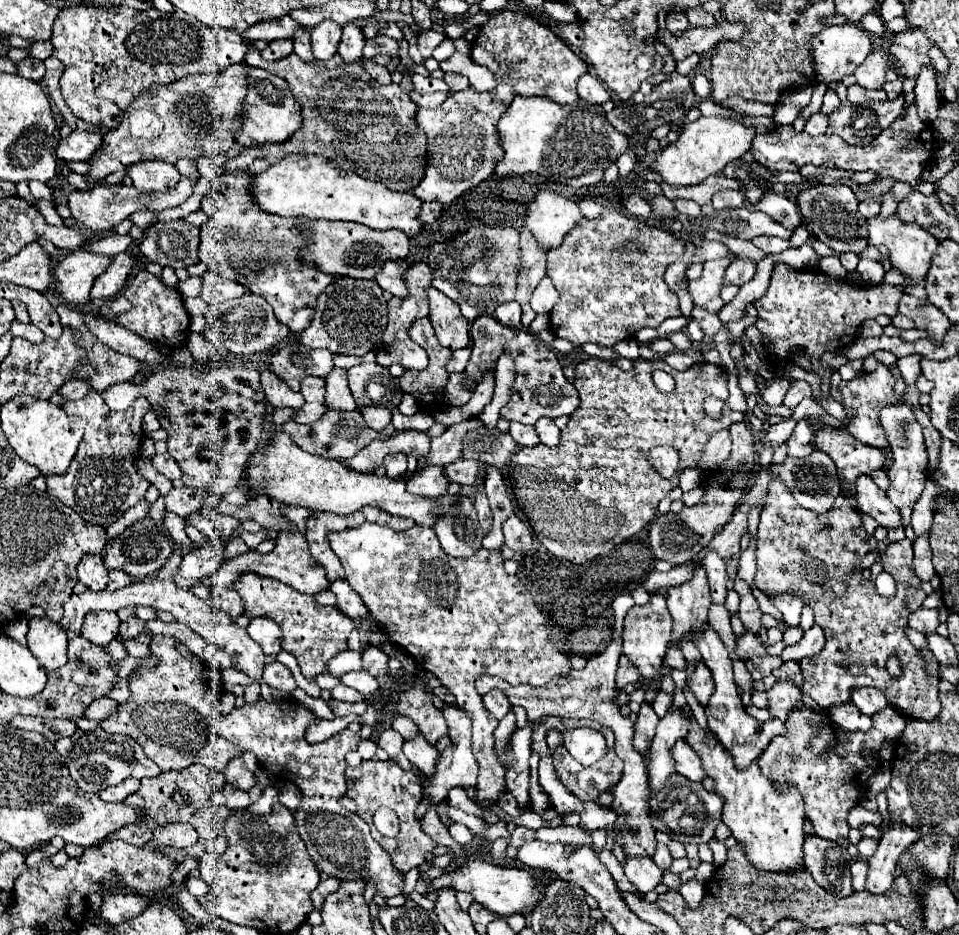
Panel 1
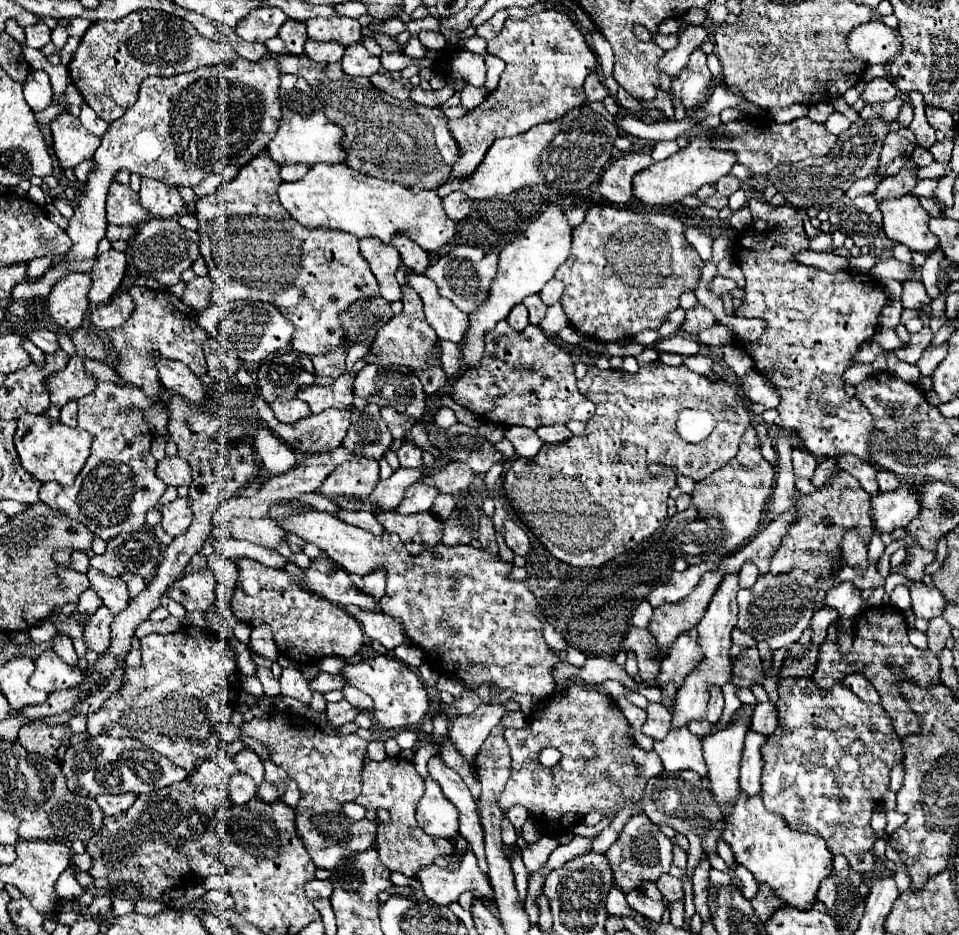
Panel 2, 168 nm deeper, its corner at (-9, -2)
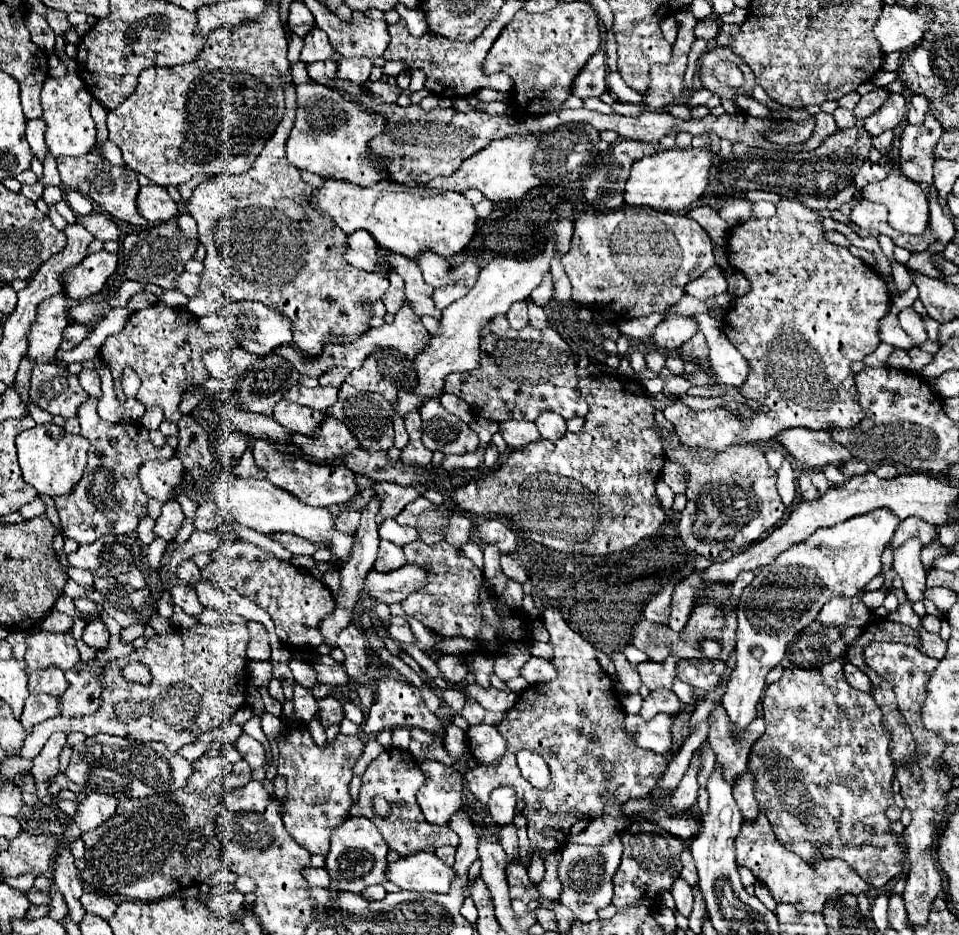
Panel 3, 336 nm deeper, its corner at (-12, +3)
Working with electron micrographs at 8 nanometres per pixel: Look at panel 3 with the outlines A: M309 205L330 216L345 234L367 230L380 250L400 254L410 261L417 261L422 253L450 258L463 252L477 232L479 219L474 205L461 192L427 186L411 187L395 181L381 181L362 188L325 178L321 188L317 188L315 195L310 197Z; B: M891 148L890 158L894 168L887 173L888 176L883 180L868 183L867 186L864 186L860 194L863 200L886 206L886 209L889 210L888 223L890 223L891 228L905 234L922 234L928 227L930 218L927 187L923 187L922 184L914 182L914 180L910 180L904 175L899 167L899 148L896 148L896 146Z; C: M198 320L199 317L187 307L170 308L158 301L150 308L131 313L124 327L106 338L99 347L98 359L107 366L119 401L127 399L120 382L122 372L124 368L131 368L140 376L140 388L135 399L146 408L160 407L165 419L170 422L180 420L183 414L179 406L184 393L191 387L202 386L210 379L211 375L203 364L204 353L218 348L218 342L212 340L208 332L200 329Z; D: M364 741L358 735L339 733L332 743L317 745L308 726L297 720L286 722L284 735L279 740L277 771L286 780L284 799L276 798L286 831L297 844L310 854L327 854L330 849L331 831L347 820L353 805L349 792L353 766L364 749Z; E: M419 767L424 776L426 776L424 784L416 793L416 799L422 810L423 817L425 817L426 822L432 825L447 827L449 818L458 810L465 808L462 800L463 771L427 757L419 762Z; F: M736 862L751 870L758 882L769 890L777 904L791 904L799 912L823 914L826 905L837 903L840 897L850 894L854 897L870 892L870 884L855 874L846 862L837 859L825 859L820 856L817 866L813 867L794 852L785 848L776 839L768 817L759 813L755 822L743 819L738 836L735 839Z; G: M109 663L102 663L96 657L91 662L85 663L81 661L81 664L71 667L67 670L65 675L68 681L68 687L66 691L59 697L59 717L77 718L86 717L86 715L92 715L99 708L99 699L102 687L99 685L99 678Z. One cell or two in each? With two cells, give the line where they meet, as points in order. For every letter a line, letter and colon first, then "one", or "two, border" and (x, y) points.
A: one
B: one
C: one
D: one
E: one
F: one
G: one

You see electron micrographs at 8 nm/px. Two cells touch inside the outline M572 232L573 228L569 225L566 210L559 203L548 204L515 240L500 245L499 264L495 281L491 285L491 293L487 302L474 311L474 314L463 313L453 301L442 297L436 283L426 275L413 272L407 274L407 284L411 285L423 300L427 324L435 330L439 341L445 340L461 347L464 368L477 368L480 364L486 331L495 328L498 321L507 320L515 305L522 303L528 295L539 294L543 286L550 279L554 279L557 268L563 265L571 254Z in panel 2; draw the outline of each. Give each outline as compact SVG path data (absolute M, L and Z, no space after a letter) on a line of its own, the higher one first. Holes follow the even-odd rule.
M559 203L548 204L515 240L500 245L498 269L487 302L474 311L474 314L468 314L470 328L466 340L460 345L464 368L477 368L480 364L486 331L495 328L498 321L507 320L509 312L515 305L522 303L528 295L539 294L543 286L550 279L554 279L557 268L563 265L571 254L572 232L573 228L569 225L566 210Z
M412 272L407 274L406 279L407 284L411 285L423 300L427 324L435 330L438 340L460 346L466 340L470 328L468 314L460 311L453 301L442 297L436 283L426 275Z

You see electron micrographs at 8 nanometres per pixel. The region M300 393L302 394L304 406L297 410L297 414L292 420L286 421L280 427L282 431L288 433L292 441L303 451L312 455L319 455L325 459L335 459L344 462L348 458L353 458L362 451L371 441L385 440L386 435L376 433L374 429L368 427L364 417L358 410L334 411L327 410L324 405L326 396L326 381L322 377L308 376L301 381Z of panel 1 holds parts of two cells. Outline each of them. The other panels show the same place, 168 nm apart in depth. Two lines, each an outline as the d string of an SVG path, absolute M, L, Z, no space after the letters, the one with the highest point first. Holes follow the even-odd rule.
M308 376L301 381L300 393L304 406L292 417L296 423L311 425L327 412L324 400L326 396L326 381L322 377Z
M327 410L323 417L311 425L296 423L294 420L286 421L280 427L282 431L288 433L292 441L303 451L312 455L319 455L325 459L335 459L344 462L348 458L353 458L362 451L371 441L385 440L386 435L376 433L374 429L368 427L364 417L358 410L334 411Z

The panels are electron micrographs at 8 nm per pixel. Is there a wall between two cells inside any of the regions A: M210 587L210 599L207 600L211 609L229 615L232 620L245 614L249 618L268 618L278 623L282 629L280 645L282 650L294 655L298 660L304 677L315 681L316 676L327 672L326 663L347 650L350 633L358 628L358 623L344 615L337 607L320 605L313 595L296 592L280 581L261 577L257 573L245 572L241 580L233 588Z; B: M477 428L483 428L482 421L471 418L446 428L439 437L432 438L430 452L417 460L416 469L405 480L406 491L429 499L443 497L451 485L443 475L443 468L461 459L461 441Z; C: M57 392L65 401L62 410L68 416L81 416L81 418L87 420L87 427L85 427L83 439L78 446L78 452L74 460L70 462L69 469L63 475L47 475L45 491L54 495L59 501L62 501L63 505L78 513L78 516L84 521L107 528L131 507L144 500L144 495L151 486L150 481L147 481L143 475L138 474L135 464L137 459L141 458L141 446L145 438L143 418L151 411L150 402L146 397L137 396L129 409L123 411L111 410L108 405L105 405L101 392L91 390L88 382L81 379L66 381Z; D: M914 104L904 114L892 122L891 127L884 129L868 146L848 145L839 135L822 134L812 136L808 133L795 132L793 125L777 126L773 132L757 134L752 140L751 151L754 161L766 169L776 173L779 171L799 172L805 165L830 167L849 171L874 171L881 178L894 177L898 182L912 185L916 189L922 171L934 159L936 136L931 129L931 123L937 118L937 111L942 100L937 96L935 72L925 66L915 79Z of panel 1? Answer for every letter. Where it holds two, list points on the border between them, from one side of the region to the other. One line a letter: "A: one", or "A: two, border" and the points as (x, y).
A: two, border (233, 587), (241, 598), (244, 613)
B: two, border (442, 468), (437, 465), (430, 465), (421, 470), (414, 471)
C: two, border (91, 390), (80, 398), (68, 399), (65, 402)
D: two, border (913, 104), (917, 115), (929, 125)

